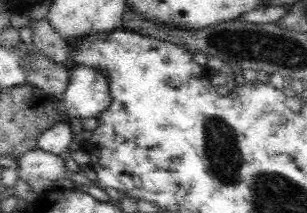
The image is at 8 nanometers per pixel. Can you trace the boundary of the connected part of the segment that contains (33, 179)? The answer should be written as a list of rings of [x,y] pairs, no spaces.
[[[36,149],[24,153],[18,160],[18,178],[26,181],[40,195],[54,188],[55,182],[64,180],[66,175],[74,179],[66,162],[59,156]]]

